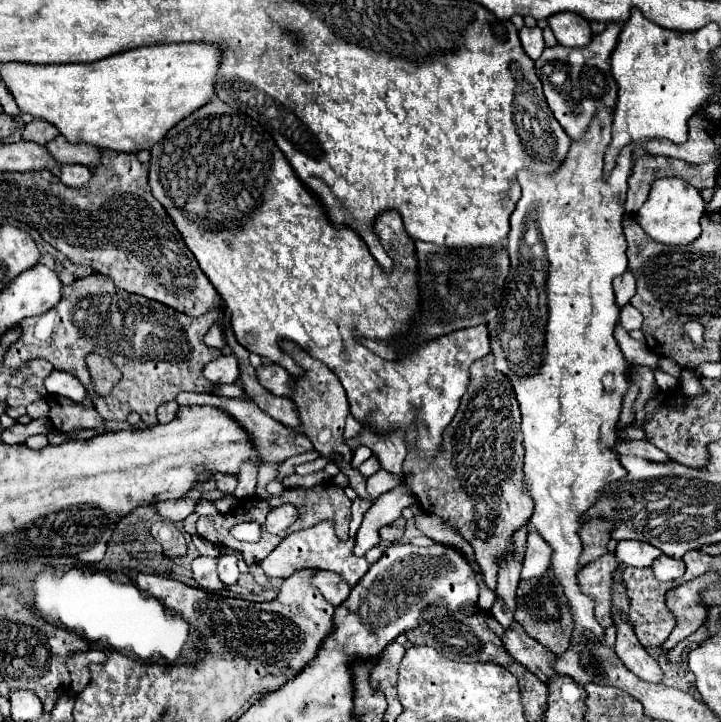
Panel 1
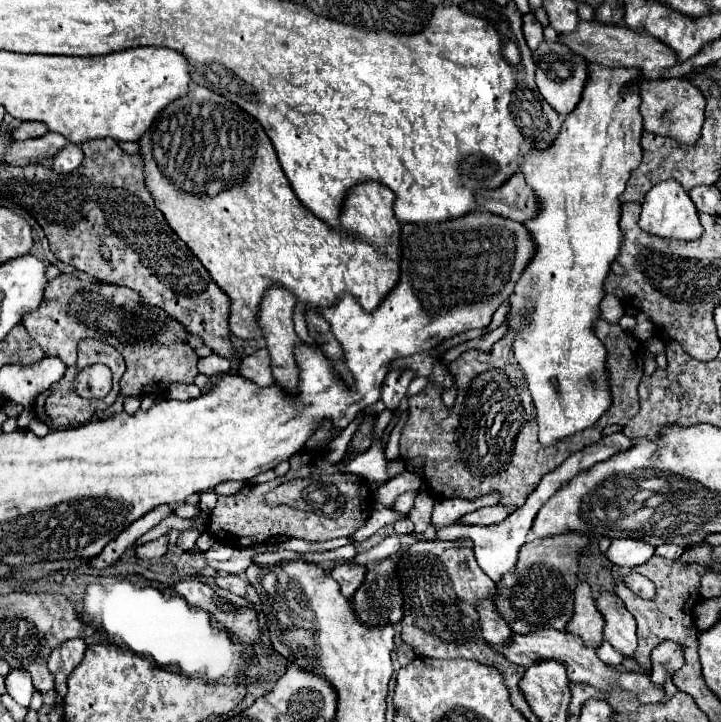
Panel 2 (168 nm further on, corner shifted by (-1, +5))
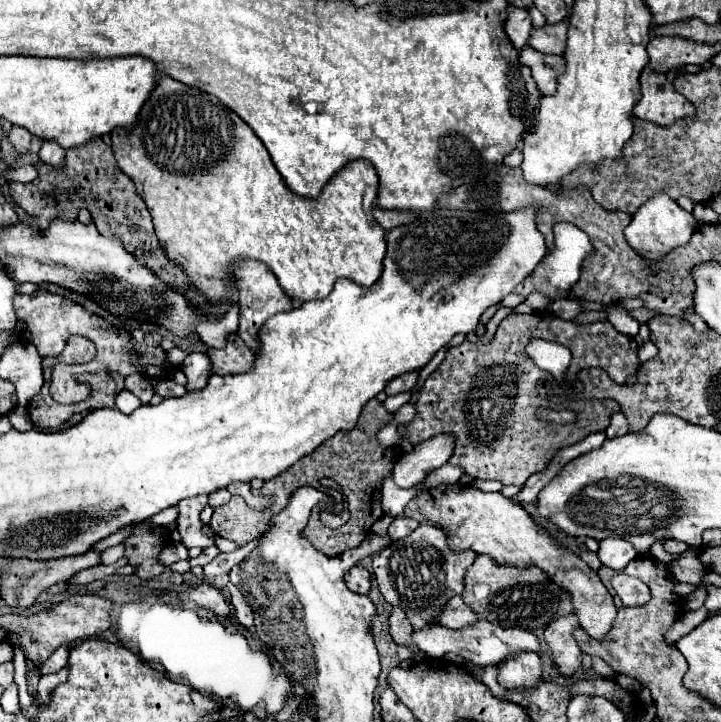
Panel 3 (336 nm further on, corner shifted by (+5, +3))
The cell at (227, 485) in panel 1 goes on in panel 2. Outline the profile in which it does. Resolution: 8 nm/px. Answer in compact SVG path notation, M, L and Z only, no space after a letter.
M221 482L219 486L215 486L215 492L221 496L231 496L231 494L237 494L243 488L243 484L245 482Z

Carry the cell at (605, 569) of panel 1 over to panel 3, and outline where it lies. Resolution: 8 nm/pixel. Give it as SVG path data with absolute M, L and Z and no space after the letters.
M567 614L551 622L545 630L545 642L553 656L553 664L563 678L571 678L581 668L581 650L571 634L577 624L575 614Z

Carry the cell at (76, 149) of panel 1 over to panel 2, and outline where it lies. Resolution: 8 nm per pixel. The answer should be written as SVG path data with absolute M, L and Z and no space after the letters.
M47 132L43 138L13 142L5 154L5 162L11 166L29 166L39 164L45 158L53 158L63 146L67 146L67 138L55 132Z

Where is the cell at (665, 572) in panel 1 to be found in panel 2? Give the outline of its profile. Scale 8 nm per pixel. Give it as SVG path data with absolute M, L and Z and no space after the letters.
M663 544L663 546L657 546L655 548L655 554L657 556L663 556L663 558L679 558L683 554L683 548L677 546L677 544Z

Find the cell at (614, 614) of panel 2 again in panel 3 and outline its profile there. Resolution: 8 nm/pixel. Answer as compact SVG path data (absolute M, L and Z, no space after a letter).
M441 484L441 488L421 488L415 498L419 512L429 522L445 530L445 534L449 536L451 552L473 550L477 554L491 556L493 560L497 560L497 564L511 564L515 568L541 568L571 596L573 614L577 616L581 628L597 640L607 636L617 616L613 596L603 586L597 572L593 572L575 552L551 538L551 534L521 508L521 504L505 498L501 492L481 492L475 486L461 488L457 484Z

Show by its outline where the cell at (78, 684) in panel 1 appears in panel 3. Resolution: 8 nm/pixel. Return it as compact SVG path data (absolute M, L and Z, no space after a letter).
M67 646L57 648L57 650L41 664L41 674L53 674L53 672L59 672L61 668L67 666L67 658L69 658L69 648L67 648Z

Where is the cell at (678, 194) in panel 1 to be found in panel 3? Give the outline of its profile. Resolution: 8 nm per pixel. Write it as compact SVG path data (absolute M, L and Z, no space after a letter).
M659 192L651 200L647 200L633 216L631 224L625 228L625 238L629 246L639 252L639 256L645 256L649 260L661 260L661 256L669 254L673 248L683 246L689 242L697 228L695 218L691 212L683 210L675 200L671 200L667 194Z

